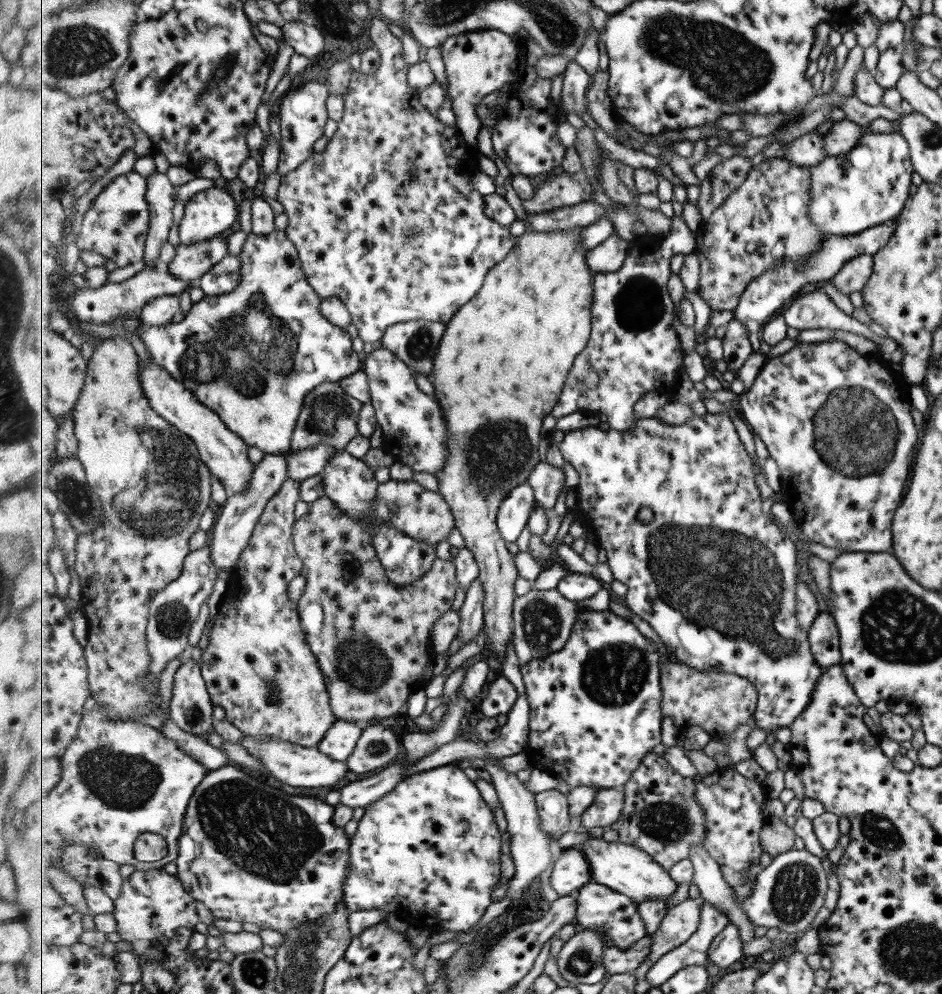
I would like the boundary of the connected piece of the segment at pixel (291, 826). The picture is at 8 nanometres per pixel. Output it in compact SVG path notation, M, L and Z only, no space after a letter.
M231 763L225 765L219 770L208 773L203 782L195 791L193 799L190 801L190 807L187 809L182 831L182 838L179 841L179 856L175 860L177 866L177 875L181 879L185 890L193 898L200 900L216 918L225 918L227 920L236 920L237 922L253 922L261 929L278 930L284 935L292 932L294 928L301 927L305 922L315 922L319 925L336 911L338 902L345 897L345 886L347 877L350 875L351 868L351 841L346 826L342 827L335 824L336 805L329 805L323 800L321 794L315 797L292 796L283 792L281 788L273 788L265 784L263 777L259 777L238 764Z

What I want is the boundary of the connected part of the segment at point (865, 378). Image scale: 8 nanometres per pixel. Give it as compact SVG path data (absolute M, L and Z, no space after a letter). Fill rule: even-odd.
M828 339L826 341L815 342L815 343L799 343L792 349L789 349L786 353L778 355L764 362L757 374L754 383L750 386L750 389L741 396L739 400L741 406L741 415L746 419L746 422L752 426L752 433L757 435L761 441L764 442L764 446L768 449L769 457L776 461L779 466L779 472L781 476L781 490L784 494L785 502L789 503L790 510L793 513L796 523L803 536L809 541L819 543L827 548L835 548L835 550L845 552L889 552L891 550L891 516L893 516L893 510L899 506L901 502L901 492L903 492L903 484L911 472L911 460L913 460L913 450L915 450L915 442L917 442L917 428L914 425L912 416L910 415L910 408L912 407L909 403L909 396L907 395L907 389L911 384L907 384L905 380L897 373L894 372L889 363L882 359L879 352L872 352L870 354L863 355L863 352L859 352L859 348L851 348L851 344L843 343L843 340Z

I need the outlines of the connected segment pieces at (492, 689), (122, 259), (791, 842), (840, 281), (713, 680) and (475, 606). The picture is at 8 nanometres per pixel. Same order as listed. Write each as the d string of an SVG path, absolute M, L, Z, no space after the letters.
M500 674L489 686L486 697L480 703L480 712L485 719L495 718L499 714L508 715L515 706L519 692L515 686Z
M133 170L111 181L93 199L89 210L83 215L82 226L72 234L78 248L94 250L112 260L117 267L141 265L146 255L146 242L150 232L150 204L146 194L147 177Z
M780 819L770 820L762 828L760 841L765 853L776 857L795 848L797 827L785 824Z
M860 254L841 265L841 268L830 278L830 284L839 292L848 295L862 288L871 271L872 255Z
M669 655L659 669L661 672L661 690L663 690L662 711L664 716L670 717L679 730L693 725L701 726L713 740L721 740L736 731L737 728L747 726L758 707L758 688L749 679L743 678L731 672L720 670L699 670L685 663L677 662Z
M478 579L475 584L467 590L466 601L460 608L462 618L460 634L458 634L462 639L459 640L459 642L461 642L460 648L469 644L471 640L481 632L481 628L484 628L485 597L483 582Z

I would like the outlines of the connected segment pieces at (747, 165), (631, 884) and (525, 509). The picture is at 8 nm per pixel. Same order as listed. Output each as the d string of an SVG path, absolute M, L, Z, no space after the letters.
M735 155L722 160L700 184L701 196L695 203L701 220L705 221L727 200L736 188L746 182L754 168L751 159Z
M590 838L584 844L575 846L581 849L588 858L592 880L595 883L607 885L630 896L637 904L646 902L648 898L664 898L669 900L677 892L678 882L671 873L659 861L654 859L648 852L631 844L625 844L620 840L617 842L606 842L601 838Z
M529 482L514 488L503 501L498 514L498 528L507 544L516 543L517 538L521 537L521 532L528 526L535 504L534 488Z

